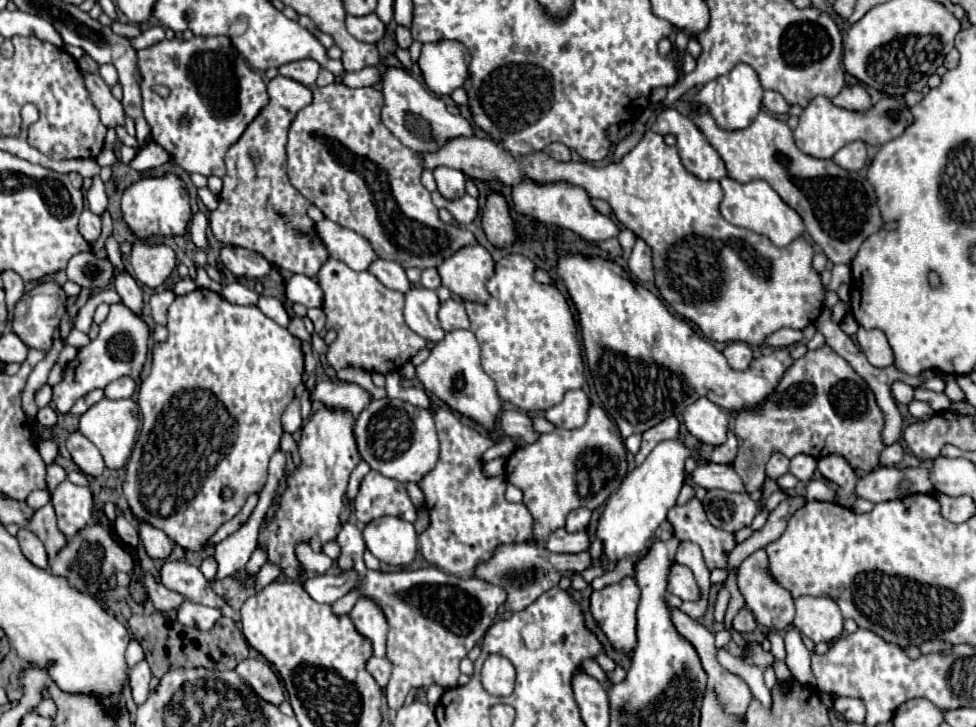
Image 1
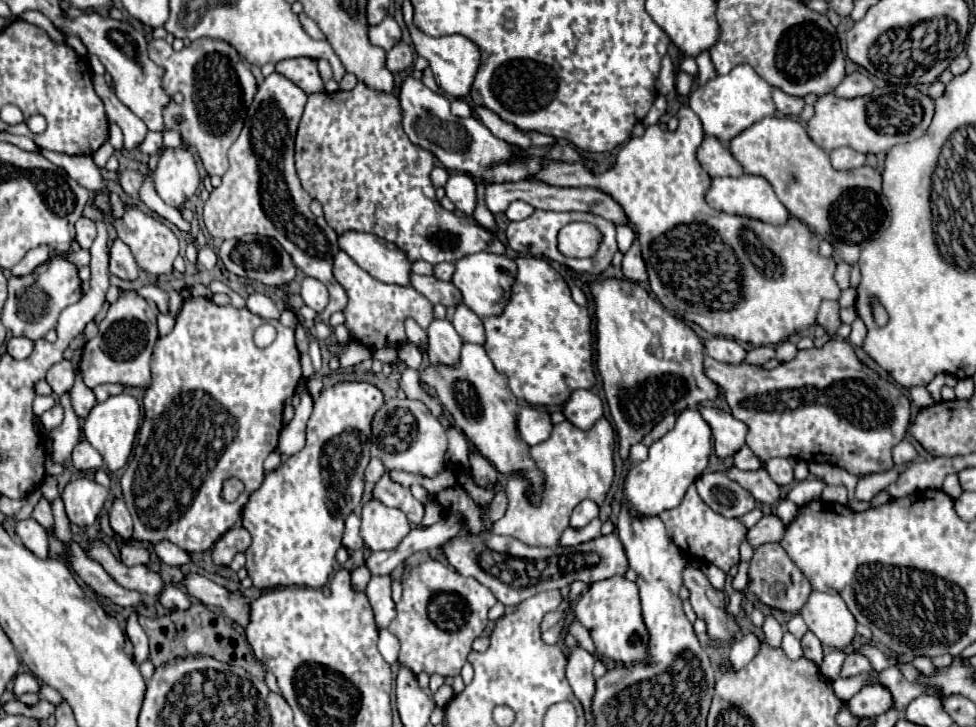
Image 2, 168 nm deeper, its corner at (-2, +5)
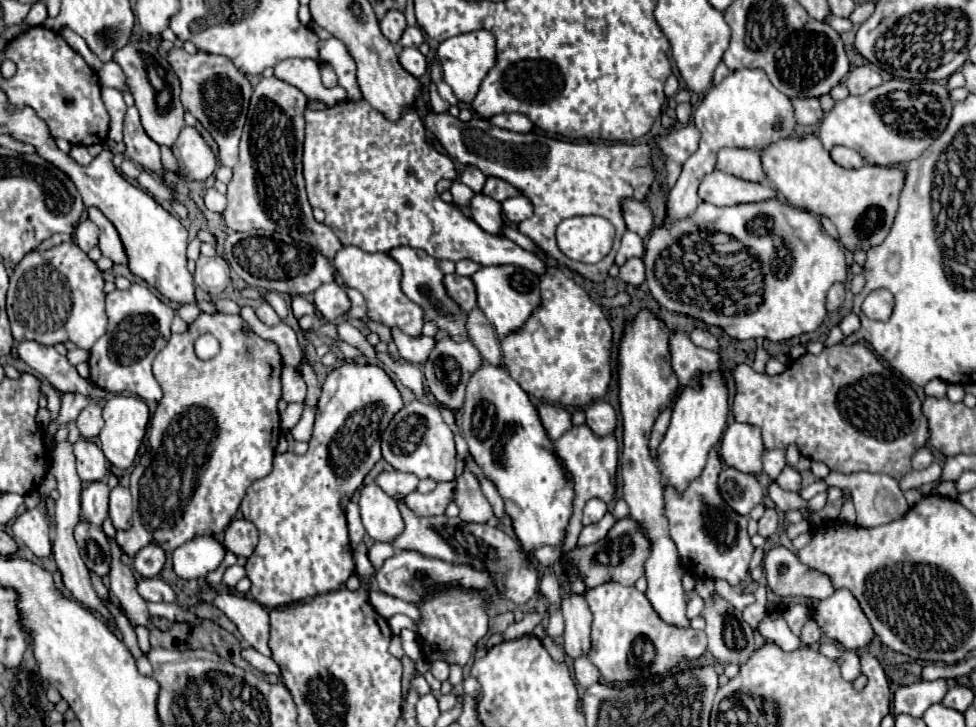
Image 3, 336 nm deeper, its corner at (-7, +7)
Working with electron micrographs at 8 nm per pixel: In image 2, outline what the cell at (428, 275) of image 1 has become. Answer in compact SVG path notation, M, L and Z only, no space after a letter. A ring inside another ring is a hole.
M437 263L437 265L433 265L433 275L441 281L449 281L453 275L453 269L455 269L453 263Z

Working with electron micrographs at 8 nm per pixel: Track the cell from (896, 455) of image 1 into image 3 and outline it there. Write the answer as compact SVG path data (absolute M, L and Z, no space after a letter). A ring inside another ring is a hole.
M922 447L922 449L916 451L916 455L914 455L914 459L912 459L912 467L914 467L916 471L922 471L922 469L926 469L932 461L934 461L934 455L932 455L926 447Z

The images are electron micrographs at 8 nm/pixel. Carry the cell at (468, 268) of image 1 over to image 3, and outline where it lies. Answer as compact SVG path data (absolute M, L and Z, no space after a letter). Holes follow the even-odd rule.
M500 265L500 267L482 267L472 275L478 293L478 307L486 315L486 319L494 325L498 337L506 337L524 327L528 317L540 305L540 279L526 269L514 265Z

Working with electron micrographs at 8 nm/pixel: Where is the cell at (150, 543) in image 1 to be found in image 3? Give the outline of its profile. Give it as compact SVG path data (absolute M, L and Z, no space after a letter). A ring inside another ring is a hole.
M196 535L174 551L174 571L182 579L200 579L218 569L224 559L224 545L214 535Z

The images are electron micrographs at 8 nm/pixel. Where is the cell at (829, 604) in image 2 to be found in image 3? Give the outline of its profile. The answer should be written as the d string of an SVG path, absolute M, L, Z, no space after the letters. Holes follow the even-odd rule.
M836 589L834 595L822 599L814 621L826 637L838 641L844 649L864 649L874 637L868 617L848 589Z

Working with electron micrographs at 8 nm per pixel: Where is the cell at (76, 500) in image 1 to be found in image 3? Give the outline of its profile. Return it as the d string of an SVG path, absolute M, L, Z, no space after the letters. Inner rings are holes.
M94 481L88 483L82 491L82 517L100 527L104 523L104 519L108 517L108 485L102 481Z

